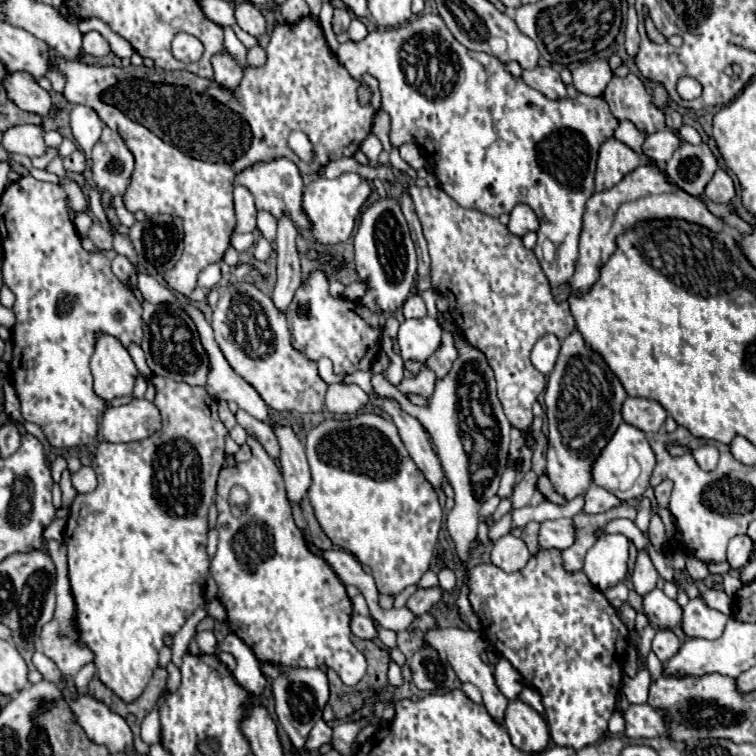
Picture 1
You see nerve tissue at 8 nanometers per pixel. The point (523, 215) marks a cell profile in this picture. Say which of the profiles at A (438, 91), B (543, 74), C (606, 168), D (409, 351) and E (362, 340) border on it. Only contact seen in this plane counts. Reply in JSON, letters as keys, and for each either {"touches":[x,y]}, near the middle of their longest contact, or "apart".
{"A":{"touches":[525,204]},"B":"apart","C":"apart","D":"apart","E":"apart"}

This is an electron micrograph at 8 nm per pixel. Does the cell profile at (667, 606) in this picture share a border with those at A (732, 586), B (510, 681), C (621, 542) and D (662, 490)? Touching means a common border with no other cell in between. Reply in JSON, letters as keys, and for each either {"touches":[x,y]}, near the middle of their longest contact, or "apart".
{"A":"apart","B":"apart","C":"apart","D":"apart"}

